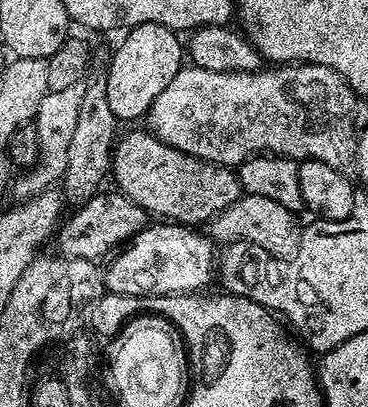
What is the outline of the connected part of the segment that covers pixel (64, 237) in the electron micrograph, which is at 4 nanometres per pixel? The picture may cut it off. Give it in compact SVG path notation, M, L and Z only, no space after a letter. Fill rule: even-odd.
M118 191L103 192L96 192L94 197L87 198L76 208L79 210L68 221L66 218L58 228L58 252L62 256L98 262L99 257L105 256L110 249L112 251L118 250L148 224L147 210L130 201L125 194Z

